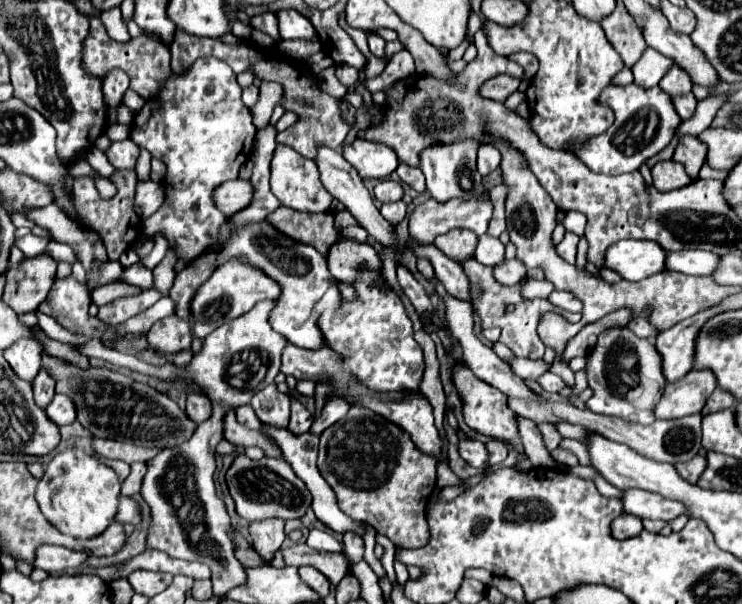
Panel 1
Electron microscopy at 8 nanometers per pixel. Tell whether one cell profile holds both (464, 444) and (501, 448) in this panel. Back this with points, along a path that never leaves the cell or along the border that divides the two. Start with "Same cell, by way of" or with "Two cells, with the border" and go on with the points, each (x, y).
Two cells, with the border (485, 445), (488, 451), (487, 463), (489, 468)

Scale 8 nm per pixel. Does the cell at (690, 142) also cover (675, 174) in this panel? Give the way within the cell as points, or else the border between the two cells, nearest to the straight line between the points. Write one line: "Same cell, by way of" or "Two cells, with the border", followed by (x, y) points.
Two cells, with the border (672, 160), (683, 165), (683, 167), (685, 167), (685, 171), (687, 171), (687, 173), (694, 180)

